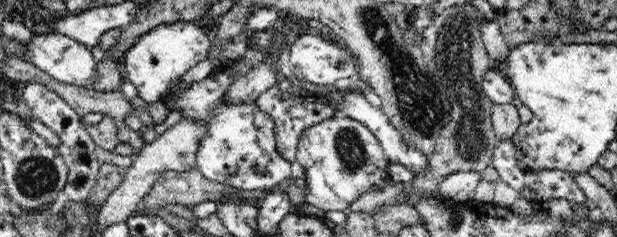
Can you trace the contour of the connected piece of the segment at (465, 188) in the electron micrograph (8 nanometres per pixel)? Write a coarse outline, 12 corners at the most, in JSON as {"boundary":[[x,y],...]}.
{"boundary":[[451,172],[438,191],[459,204],[475,201],[482,174]]}

